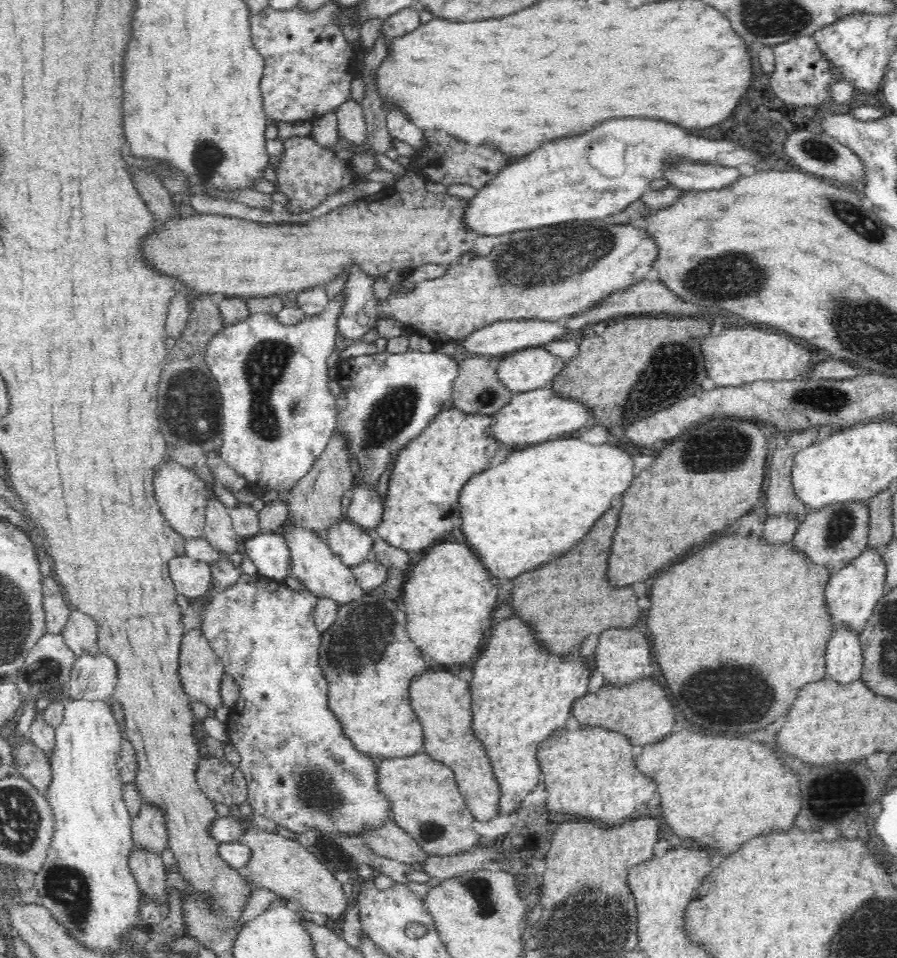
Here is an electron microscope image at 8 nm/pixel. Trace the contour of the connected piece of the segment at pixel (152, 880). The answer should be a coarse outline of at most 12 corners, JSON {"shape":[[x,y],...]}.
{"shape":[[132,849],[130,870],[143,896],[169,906],[162,857]]}

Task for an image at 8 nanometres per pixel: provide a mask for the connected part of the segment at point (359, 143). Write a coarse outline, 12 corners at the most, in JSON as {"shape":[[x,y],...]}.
{"shape":[[360,102],[337,106],[339,136],[355,150],[366,148],[367,126]]}

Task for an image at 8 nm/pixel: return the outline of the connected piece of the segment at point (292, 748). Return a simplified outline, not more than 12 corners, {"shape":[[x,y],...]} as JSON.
{"shape":[[241,572],[199,628],[240,688],[253,812],[294,834],[395,821],[329,708],[318,598]]}

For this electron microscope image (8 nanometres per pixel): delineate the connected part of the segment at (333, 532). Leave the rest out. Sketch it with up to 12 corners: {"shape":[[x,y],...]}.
{"shape":[[347,516],[329,530],[332,552],[351,569],[371,558],[373,540]]}

